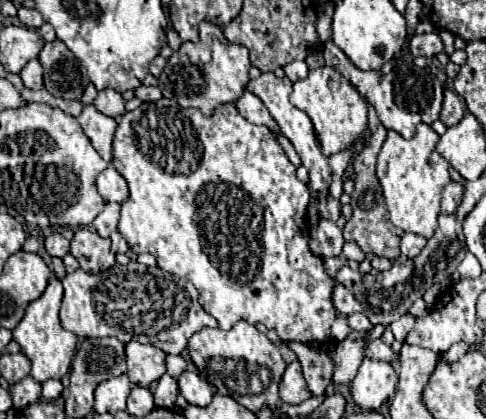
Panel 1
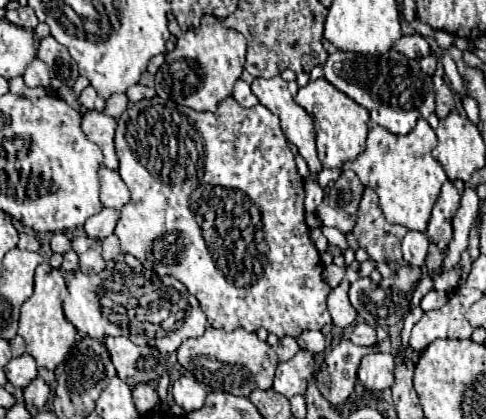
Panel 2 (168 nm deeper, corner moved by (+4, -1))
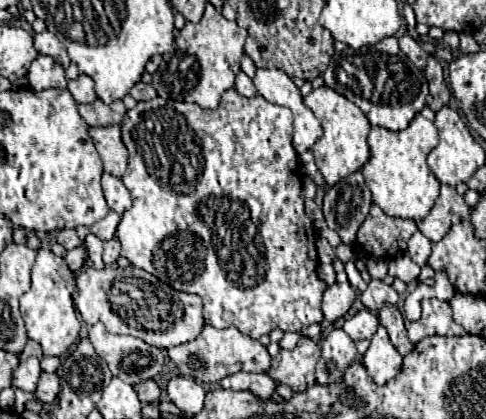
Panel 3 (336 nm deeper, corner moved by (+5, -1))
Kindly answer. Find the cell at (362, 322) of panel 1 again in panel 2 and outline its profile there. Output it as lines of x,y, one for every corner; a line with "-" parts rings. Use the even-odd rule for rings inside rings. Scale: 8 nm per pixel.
345,280
343,284
339,284
337,288
331,290
329,294
329,312
331,312
331,318
333,318
333,324
337,328
347,328
355,322
357,314
355,314
355,308
349,304
349,298
347,298
347,288
349,288
349,280

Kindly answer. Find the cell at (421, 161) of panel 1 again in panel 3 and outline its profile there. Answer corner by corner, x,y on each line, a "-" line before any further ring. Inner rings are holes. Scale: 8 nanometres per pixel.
416,114
414,120
408,124
408,128
398,130
398,132
392,132
392,130
380,128
380,126
372,126
370,136
368,136
368,146
370,146
372,156
364,164
362,174
364,174
366,186
372,192
374,204
378,204
388,216
412,218
412,220
420,222
430,212
430,208
434,206
434,202
436,202
436,198
440,194
440,182
430,174
428,164
426,164
428,154
438,146
438,130
436,130
436,126
430,120
426,120
422,114

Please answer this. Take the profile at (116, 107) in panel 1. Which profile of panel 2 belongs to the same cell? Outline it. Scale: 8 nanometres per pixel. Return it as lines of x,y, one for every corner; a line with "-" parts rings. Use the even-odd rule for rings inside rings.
87,86
83,92
81,92
81,96
79,96
79,102
87,108
87,110
103,110
105,108
105,98
101,98
91,86

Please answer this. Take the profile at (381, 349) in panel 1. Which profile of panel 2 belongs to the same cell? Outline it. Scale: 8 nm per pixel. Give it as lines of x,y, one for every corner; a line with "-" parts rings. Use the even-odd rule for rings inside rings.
365,322
355,324
353,334
351,334
351,342
357,346
373,346
375,344
375,330

